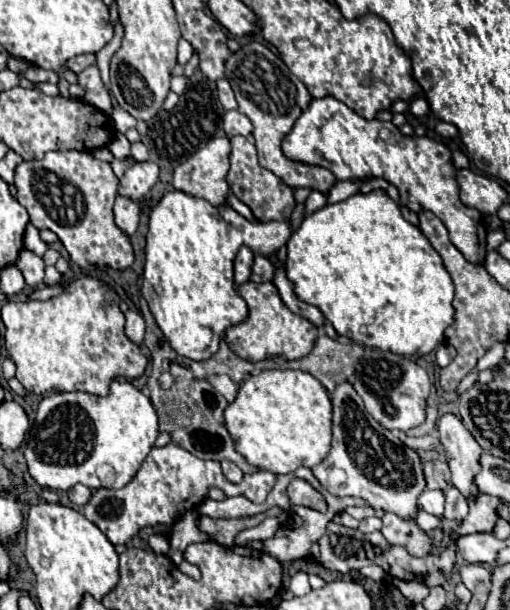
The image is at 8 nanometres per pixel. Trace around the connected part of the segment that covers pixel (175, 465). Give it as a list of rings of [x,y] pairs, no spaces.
[[[180,445],[152,447],[144,459],[136,477],[122,489],[96,489],[90,501],[80,509],[100,531],[106,533],[112,545],[128,543],[142,527],[166,525],[170,527],[186,511],[194,511],[208,495],[212,487],[222,489],[228,497],[242,495],[252,503],[264,503],[266,495],[276,483],[276,475],[258,469],[256,473],[244,475],[240,483],[230,483],[220,469],[218,461],[206,461],[188,453]]]

